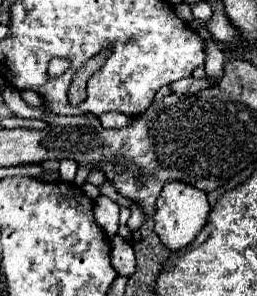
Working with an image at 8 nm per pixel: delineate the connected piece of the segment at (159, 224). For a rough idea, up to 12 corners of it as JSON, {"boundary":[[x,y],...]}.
{"boundary":[[167,181],[157,199],[155,233],[171,251],[203,229],[207,195]]}

